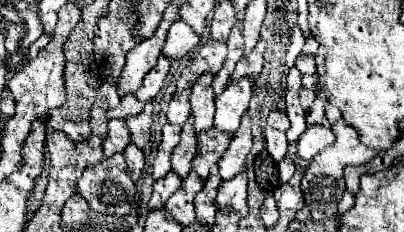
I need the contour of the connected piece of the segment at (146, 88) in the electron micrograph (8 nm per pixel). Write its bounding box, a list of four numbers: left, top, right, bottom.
[136,57,170,103]

